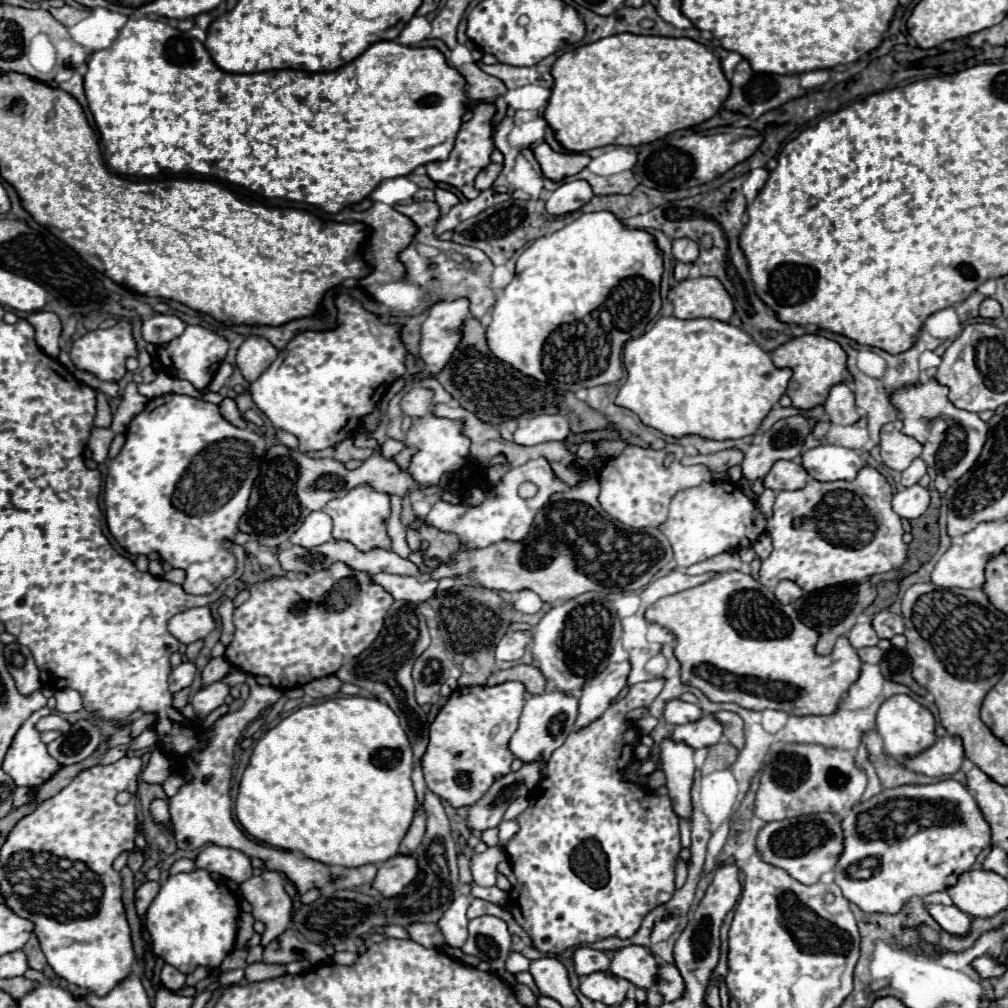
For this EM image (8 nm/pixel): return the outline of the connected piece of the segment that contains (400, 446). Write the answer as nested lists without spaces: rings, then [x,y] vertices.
[[[388,438],[388,440],[382,444],[380,454],[382,454],[384,458],[388,458],[388,460],[394,460],[394,456],[396,456],[396,454],[400,454],[404,448],[406,448],[406,444],[404,444],[404,442],[398,442],[398,440]]]

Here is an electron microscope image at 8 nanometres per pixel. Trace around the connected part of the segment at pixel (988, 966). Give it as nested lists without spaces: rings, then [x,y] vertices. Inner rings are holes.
[[[978,958],[978,960],[974,960],[974,964],[972,964],[978,972],[980,972],[980,976],[982,978],[990,978],[990,976],[1002,976],[1004,974],[1004,966],[998,966],[994,960],[990,960],[990,958]]]

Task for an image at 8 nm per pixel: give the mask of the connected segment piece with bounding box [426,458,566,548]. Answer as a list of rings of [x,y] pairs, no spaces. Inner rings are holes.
[[[544,458],[538,460],[530,460],[524,466],[512,468],[502,482],[498,484],[498,488],[486,488],[488,484],[482,484],[486,490],[486,500],[478,506],[478,508],[466,508],[462,504],[446,504],[442,500],[438,500],[434,504],[434,508],[430,510],[430,514],[426,516],[426,522],[440,528],[440,530],[448,530],[448,532],[456,532],[460,536],[462,542],[466,542],[470,548],[484,548],[490,546],[498,540],[510,538],[510,540],[522,540],[526,536],[526,532],[532,526],[532,520],[536,516],[536,512],[546,504],[546,500],[550,498],[550,494],[560,492],[562,488],[566,488],[566,484],[562,484],[550,464]],[[522,482],[534,482],[538,486],[538,494],[534,498],[522,498],[518,494],[518,488]]]

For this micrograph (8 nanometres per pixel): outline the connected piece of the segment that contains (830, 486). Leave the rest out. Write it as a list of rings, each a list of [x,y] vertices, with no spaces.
[[[864,466],[854,480],[818,482],[808,480],[800,490],[778,492],[774,502],[774,516],[766,526],[772,532],[772,552],[762,560],[760,584],[776,588],[782,580],[796,582],[804,592],[816,592],[838,584],[858,584],[870,580],[874,574],[898,570],[908,560],[908,546],[902,536],[902,520],[892,510],[892,488],[886,478],[870,466]]]

